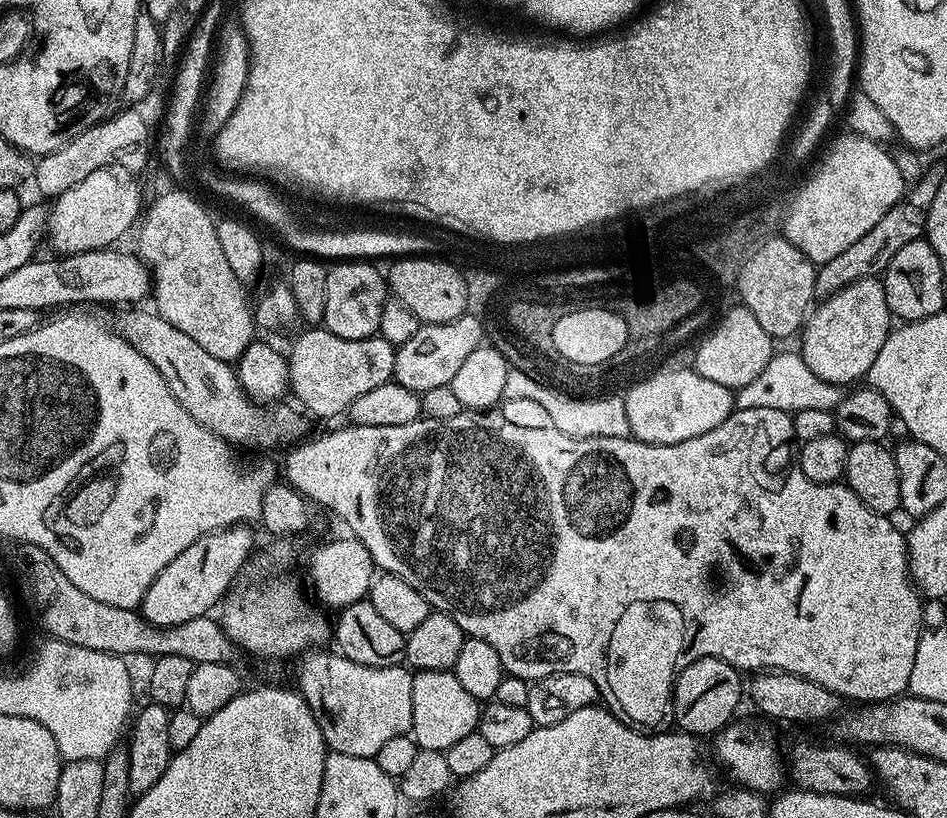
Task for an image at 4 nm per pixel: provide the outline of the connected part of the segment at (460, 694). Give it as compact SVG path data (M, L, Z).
M426 670L412 677L414 718L410 733L417 749L438 750L444 753L454 742L466 738L466 734L477 731L480 726L481 701L475 700L458 682L456 673L449 670Z

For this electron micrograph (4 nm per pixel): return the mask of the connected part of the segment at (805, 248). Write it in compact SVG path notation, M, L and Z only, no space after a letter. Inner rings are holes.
M843 135L833 142L820 169L815 169L812 174L812 182L807 191L803 192L800 208L783 217L783 235L817 266L830 262L830 258L842 254L842 250L850 250L850 246L854 246L854 242L858 242L866 230L870 230L877 222L882 222L886 213L906 195L906 185L898 174L898 167L892 161L889 149L883 143L867 140L864 136Z

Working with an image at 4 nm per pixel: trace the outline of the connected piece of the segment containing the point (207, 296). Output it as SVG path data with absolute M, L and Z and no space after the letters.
M167 190L147 207L142 219L139 221L140 249L138 249L138 255L147 264L151 279L154 281L154 296L156 292L155 311L159 312L162 318L166 318L166 322L170 322L170 326L182 330L182 334L187 334L189 338L194 338L194 342L198 342L198 346L202 346L202 350L206 350L206 354L214 354L214 358L218 358L219 360L236 362L239 361L241 354L254 343L254 336L252 336L252 332L254 333L254 312L250 307L250 296L248 300L247 294L244 293L246 291L245 285L234 276L234 272L230 270L229 263L226 262L225 255L222 254L222 245L216 233L216 223L217 221L214 217L212 218L211 214L190 193Z

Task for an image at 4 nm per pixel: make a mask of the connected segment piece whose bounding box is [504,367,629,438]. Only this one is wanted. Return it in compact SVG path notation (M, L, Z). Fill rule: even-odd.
M509 367L506 374L504 400L508 402L510 400L529 400L530 403L537 404L548 415L547 423L567 436L590 438L591 436L629 435L626 406L619 395L608 396L608 394L604 394L599 398L569 396L565 392L545 386L518 368Z

